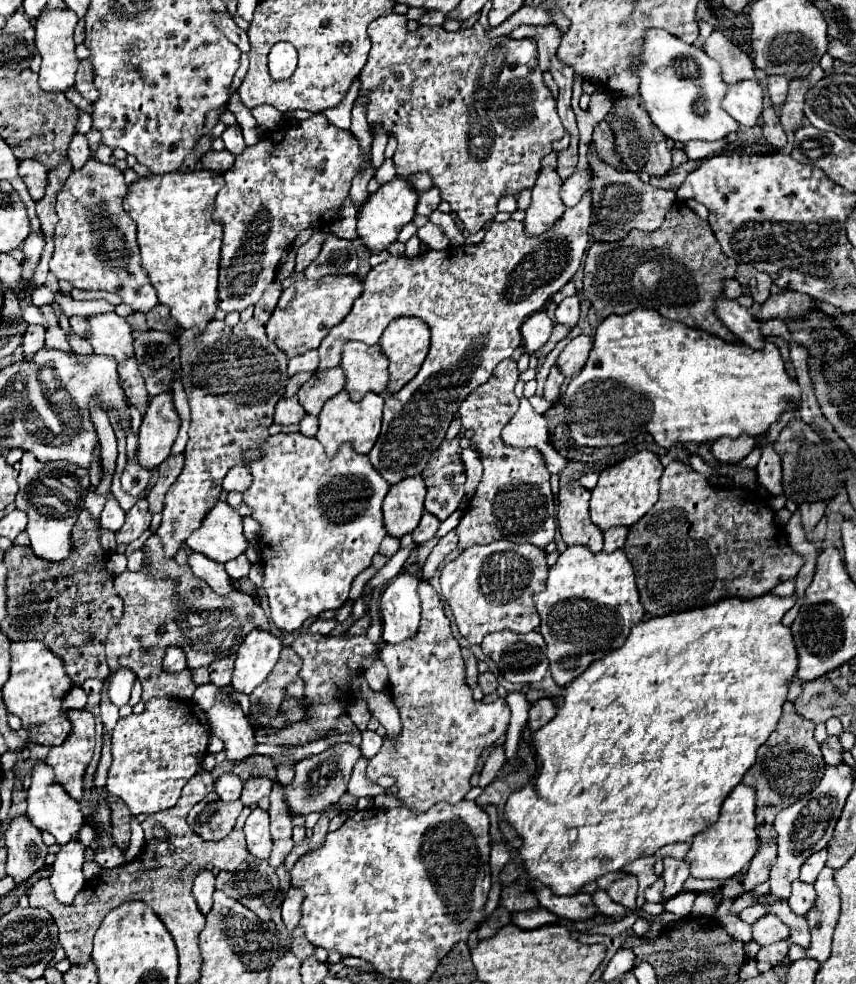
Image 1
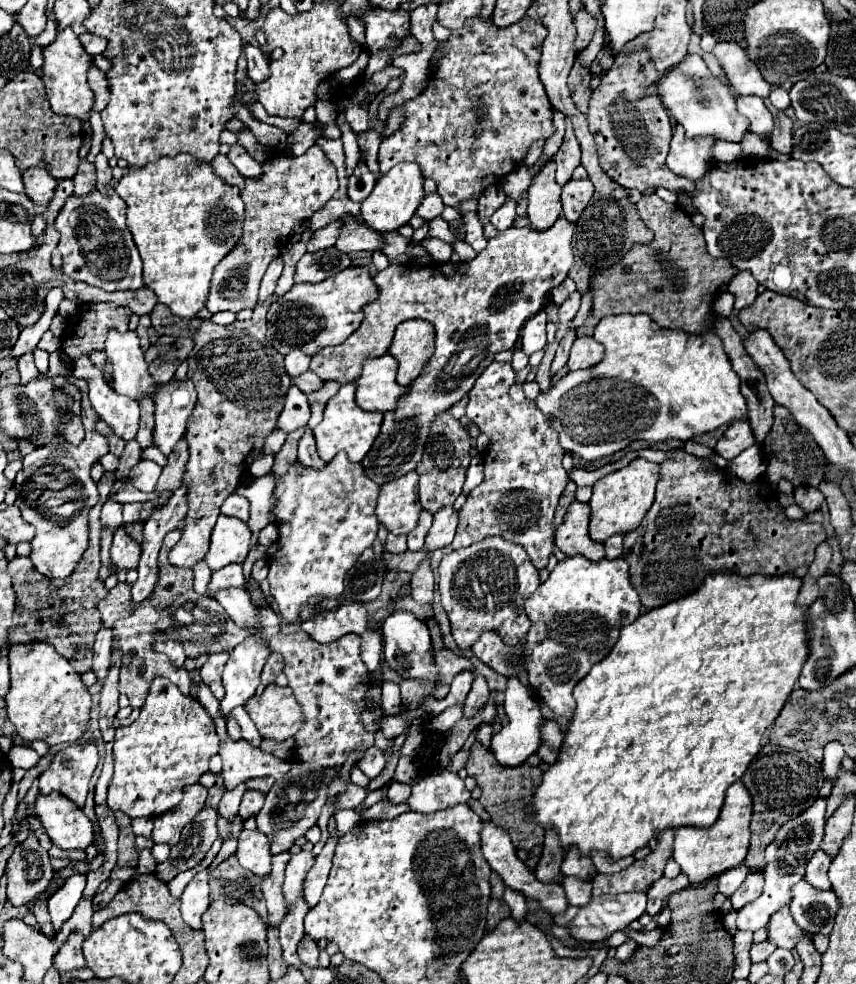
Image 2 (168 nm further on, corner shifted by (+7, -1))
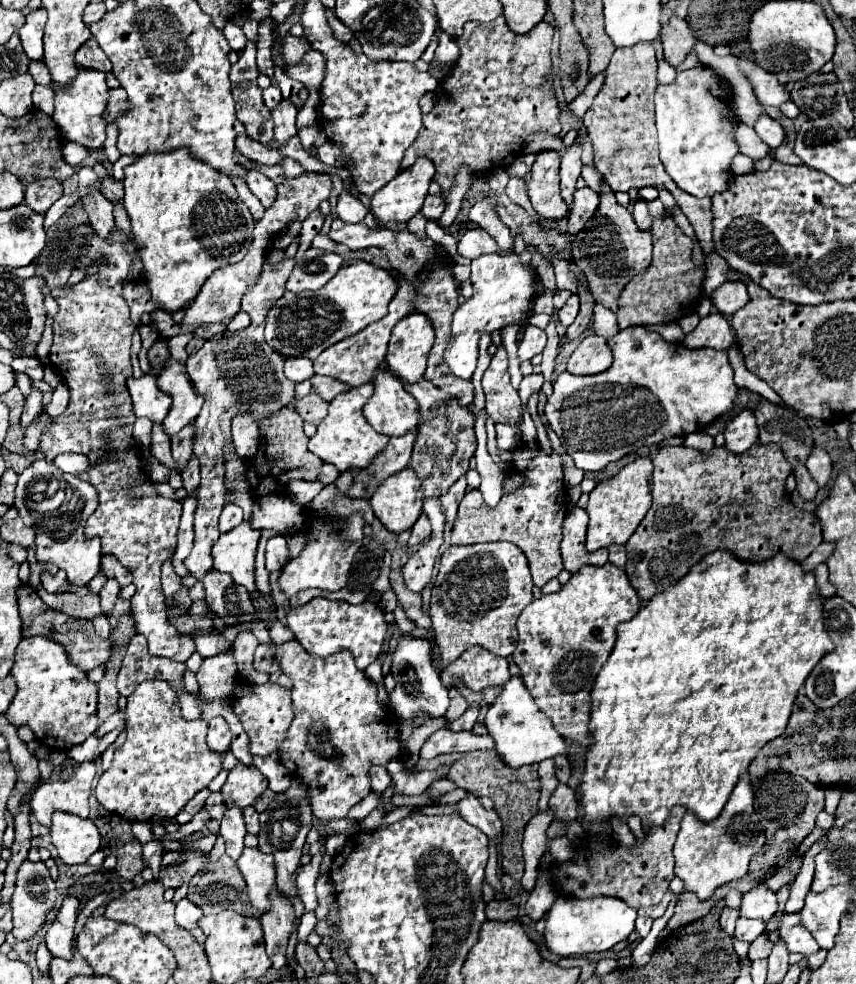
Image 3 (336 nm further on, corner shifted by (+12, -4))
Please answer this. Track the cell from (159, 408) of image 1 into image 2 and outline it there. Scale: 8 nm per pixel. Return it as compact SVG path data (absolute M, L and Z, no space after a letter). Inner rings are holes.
M172 380L164 386L158 386L158 392L154 394L154 404L154 444L168 456L174 444L184 436L188 418L196 406L196 390L192 380Z

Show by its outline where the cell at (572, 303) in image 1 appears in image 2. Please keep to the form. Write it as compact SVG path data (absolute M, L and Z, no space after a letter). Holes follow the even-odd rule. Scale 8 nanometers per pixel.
M574 292L574 294L570 294L568 298L566 298L566 302L560 306L560 310L558 310L558 318L560 318L560 322L562 324L570 324L570 320L576 316L576 312L578 312L578 308L580 308L580 292Z

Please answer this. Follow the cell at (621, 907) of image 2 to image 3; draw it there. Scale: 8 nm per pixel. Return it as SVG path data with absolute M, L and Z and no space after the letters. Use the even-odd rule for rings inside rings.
M559 897L547 915L545 943L553 953L563 957L607 951L631 935L635 929L635 917L637 911L617 897Z

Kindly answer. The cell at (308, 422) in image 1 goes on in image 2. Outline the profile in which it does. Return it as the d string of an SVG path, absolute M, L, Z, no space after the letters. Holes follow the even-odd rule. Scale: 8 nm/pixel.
M308 430L298 444L298 462L304 466L310 466L310 468L318 468L318 470L326 466L326 462L320 460L320 456L316 452L316 442L312 436L312 430Z

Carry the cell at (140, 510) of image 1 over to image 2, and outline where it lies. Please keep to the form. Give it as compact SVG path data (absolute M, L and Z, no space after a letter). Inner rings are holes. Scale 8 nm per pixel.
M118 528L118 532L114 534L114 542L112 542L112 562L118 570L132 570L138 568L138 560L140 560L140 546L134 544L134 540L124 532L124 528Z

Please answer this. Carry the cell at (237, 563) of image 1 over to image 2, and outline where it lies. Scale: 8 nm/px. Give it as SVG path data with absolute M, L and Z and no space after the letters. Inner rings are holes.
M230 564L224 566L218 572L212 572L208 590L216 592L216 590L224 590L224 588L234 588L234 586L244 586L246 580L242 576L242 566L240 564Z

